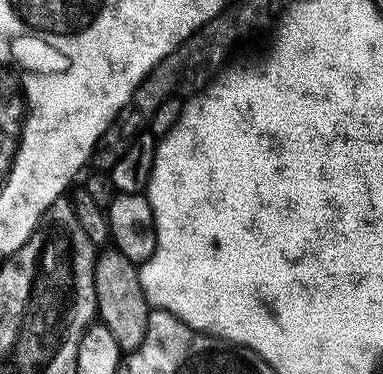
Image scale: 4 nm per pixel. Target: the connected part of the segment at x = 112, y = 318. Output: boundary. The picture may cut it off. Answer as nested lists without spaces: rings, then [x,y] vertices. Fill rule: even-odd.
[[[114,245],[108,251],[100,250],[95,256],[95,305],[98,318],[105,324],[119,346],[120,352],[135,351],[147,332],[151,316],[145,293],[141,289],[139,267]]]

